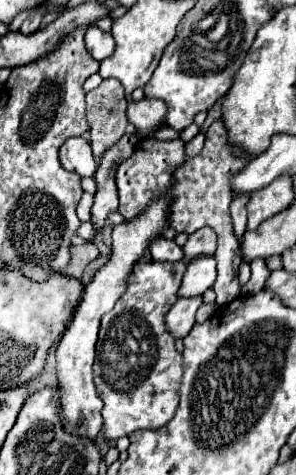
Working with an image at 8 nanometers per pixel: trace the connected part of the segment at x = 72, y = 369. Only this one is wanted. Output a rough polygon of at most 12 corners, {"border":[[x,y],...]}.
{"border":[[166,197],[112,233],[112,259],[86,285],[56,349],[66,431],[96,439],[92,381],[100,319],[134,263],[168,227]]}

